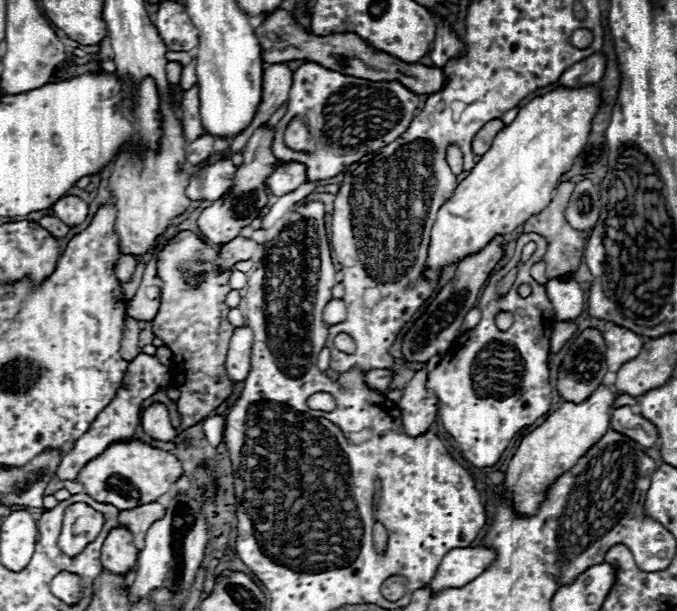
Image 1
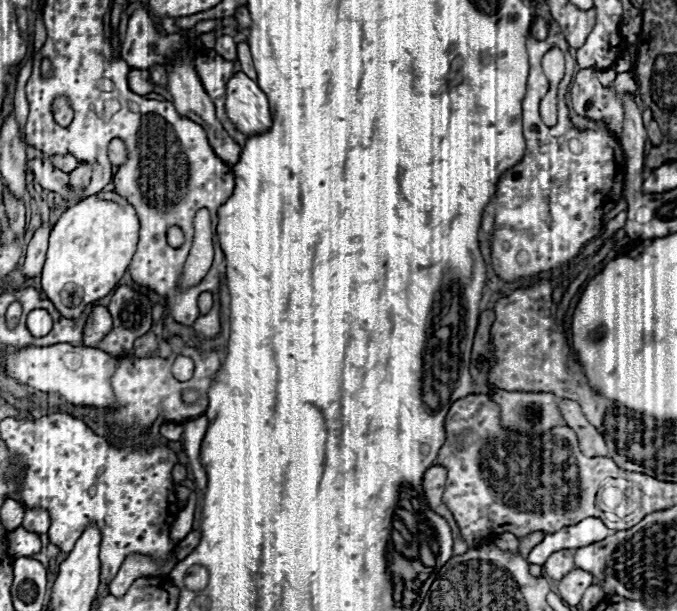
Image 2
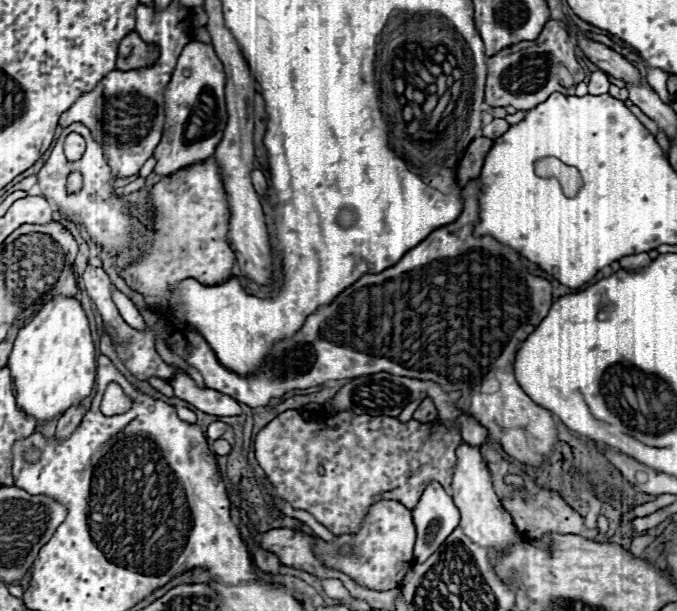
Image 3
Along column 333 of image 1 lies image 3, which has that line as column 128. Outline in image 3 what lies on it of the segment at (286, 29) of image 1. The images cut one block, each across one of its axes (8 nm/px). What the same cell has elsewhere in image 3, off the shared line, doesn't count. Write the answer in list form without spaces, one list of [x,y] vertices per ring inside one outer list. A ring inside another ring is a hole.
[[[130,32],[118,50],[116,68],[118,70],[134,70],[150,66],[156,60],[156,48],[146,44],[136,32]]]

